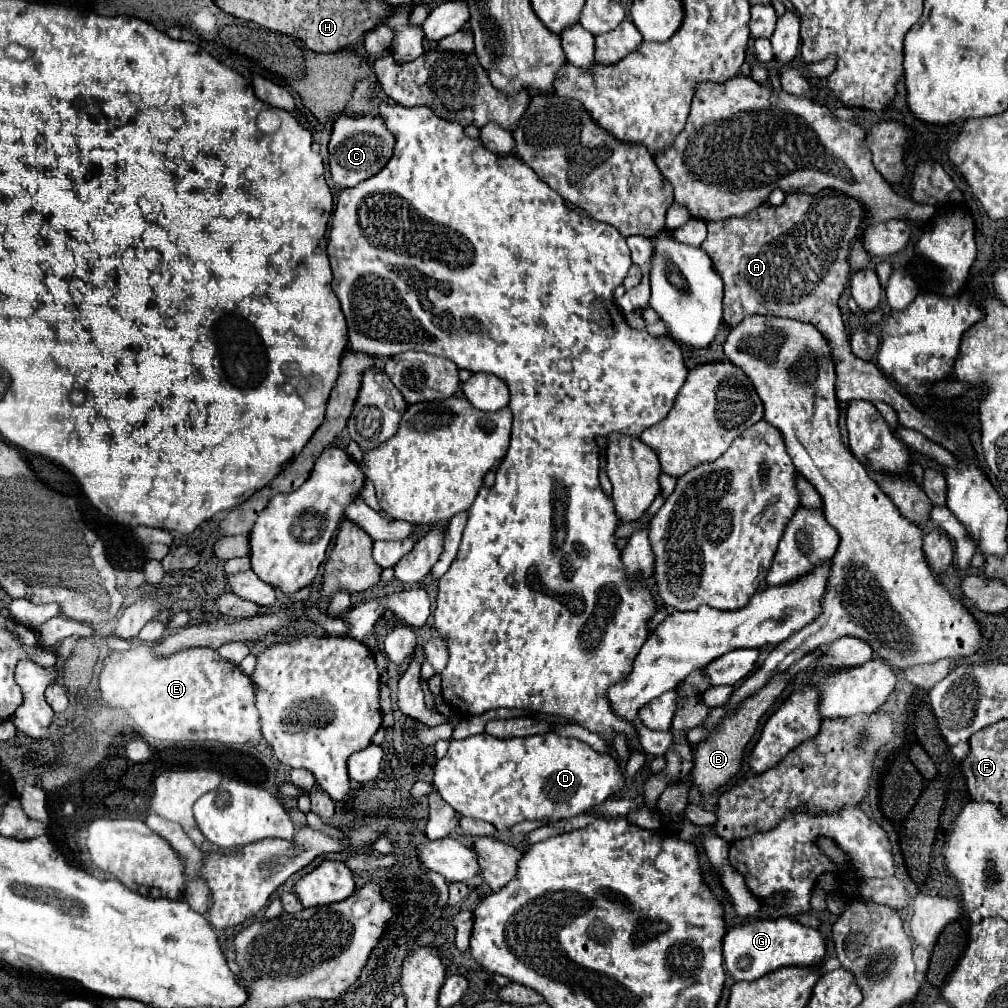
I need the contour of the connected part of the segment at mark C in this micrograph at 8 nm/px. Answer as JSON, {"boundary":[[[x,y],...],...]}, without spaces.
{"boundary":[[[342,114],[334,120],[332,124],[332,134],[330,134],[330,142],[328,142],[328,152],[330,152],[330,174],[332,180],[342,186],[356,186],[362,180],[378,174],[388,160],[392,158],[392,150],[394,150],[396,138],[392,136],[392,132],[388,132],[386,124],[380,120],[380,114],[366,114],[366,116],[348,116]]]}

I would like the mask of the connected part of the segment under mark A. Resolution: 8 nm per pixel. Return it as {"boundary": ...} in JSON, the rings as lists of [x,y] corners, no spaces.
{"boundary":[[[824,188],[818,194],[788,194],[784,204],[778,208],[762,204],[760,208],[752,210],[748,216],[742,218],[726,218],[708,222],[708,238],[702,242],[702,250],[710,256],[716,272],[724,280],[724,322],[734,328],[746,316],[762,314],[762,316],[782,316],[800,322],[808,322],[818,328],[820,334],[828,340],[830,356],[836,366],[836,396],[842,402],[850,402],[854,398],[862,400],[882,400],[890,404],[896,414],[898,422],[906,428],[920,432],[920,410],[904,398],[896,386],[872,364],[860,360],[852,354],[848,334],[840,316],[838,300],[846,288],[850,278],[850,264],[848,254],[852,242],[864,228],[864,206],[856,202],[856,198],[842,194],[832,188]]]}

